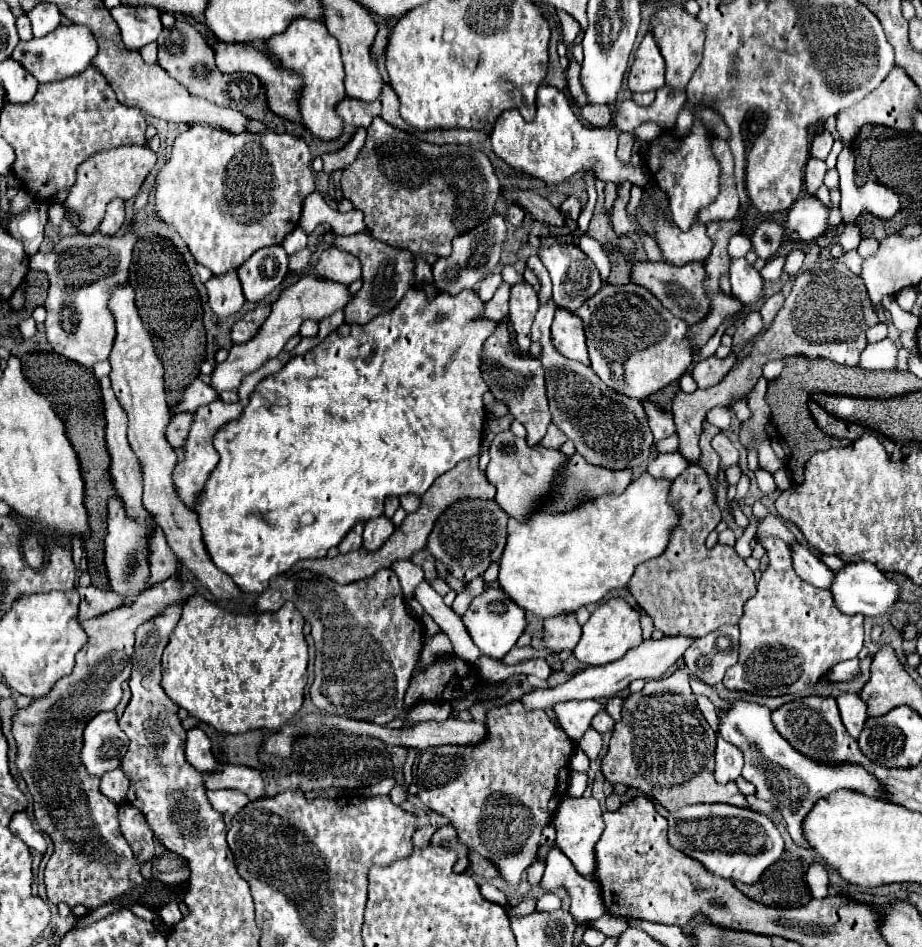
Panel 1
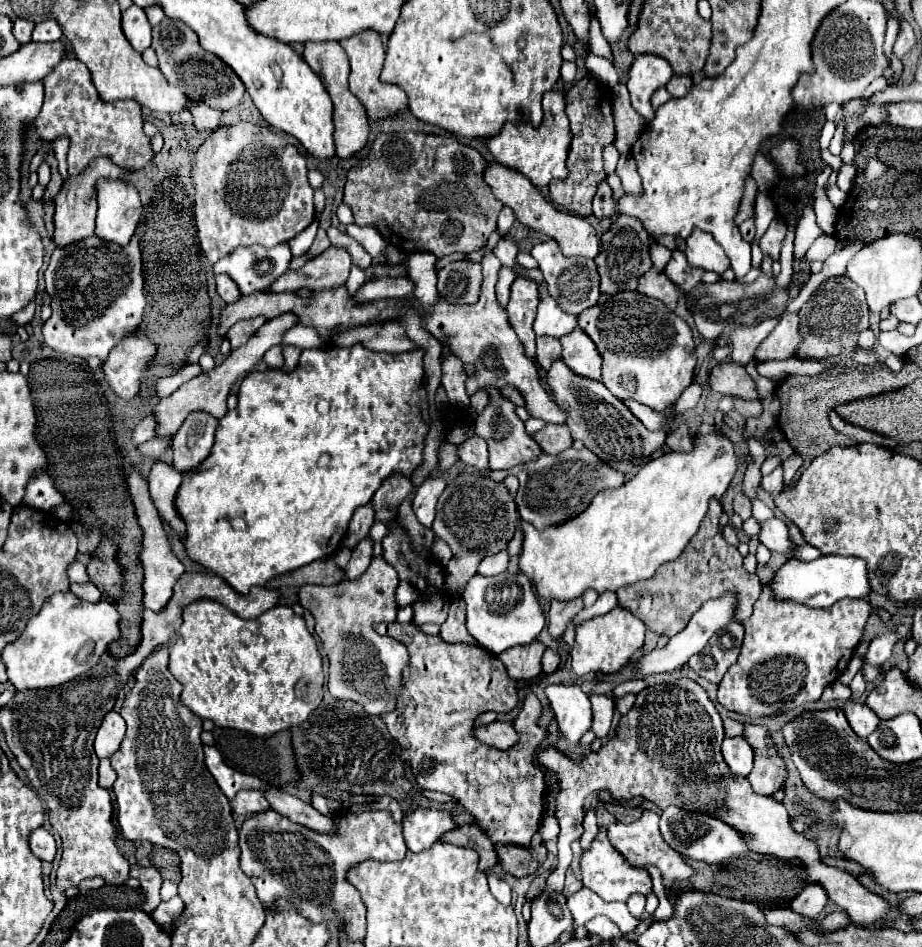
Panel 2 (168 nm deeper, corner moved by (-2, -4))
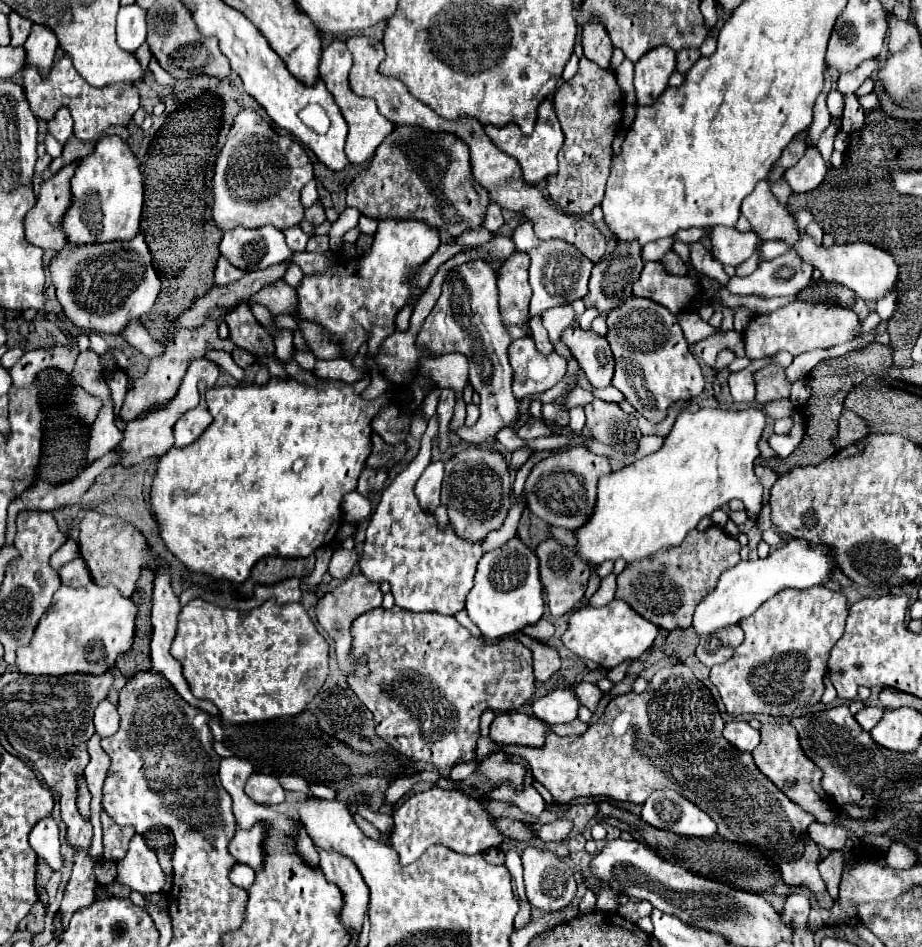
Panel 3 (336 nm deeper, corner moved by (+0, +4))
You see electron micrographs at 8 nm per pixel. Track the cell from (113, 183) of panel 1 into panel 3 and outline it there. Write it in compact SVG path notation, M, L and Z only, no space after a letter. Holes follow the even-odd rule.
M75 163L71 165L63 165L55 175L51 175L49 179L45 179L41 183L41 189L37 193L37 201L35 207L25 215L23 225L25 225L25 239L41 249L53 249L53 251L61 251L65 247L65 235L59 231L59 223L61 217L65 215L67 207L71 205L71 187L69 187L69 179L73 177L75 171Z

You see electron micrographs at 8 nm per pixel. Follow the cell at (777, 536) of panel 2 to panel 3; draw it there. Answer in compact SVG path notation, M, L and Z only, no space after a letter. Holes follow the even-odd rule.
M699 409L695 413L683 411L671 433L667 435L663 447L643 459L603 475L599 479L595 513L587 525L583 525L577 535L577 553L589 565L601 565L607 559L617 561L623 557L627 563L643 559L659 549L679 545L685 535L697 527L699 519L711 515L715 509L727 503L727 499L741 499L745 509L751 513L761 513L761 493L763 487L753 473L753 461L759 457L759 439L765 429L765 413L761 409Z

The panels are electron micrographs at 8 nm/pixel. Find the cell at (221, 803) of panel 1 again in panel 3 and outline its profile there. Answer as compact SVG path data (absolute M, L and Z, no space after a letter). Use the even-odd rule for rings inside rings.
M255 773L247 779L245 793L251 795L253 801L263 805L277 805L285 799L285 789L279 785L279 781L273 775Z

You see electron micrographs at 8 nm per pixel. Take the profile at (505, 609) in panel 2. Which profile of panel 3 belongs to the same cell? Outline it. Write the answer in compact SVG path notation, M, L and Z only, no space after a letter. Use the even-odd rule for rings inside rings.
M513 537L505 545L491 549L477 565L475 585L467 595L467 613L485 637L495 639L515 633L543 617L543 585L539 579L537 555L519 539Z

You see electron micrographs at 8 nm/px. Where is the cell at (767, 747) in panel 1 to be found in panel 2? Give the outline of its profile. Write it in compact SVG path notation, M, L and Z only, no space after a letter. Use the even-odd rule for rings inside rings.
M811 883L811 885L807 885L807 887L797 895L797 899L793 899L791 909L795 909L795 913L799 913L799 915L803 915L803 917L817 919L817 917L823 913L827 901L829 901L827 891L825 891L819 883Z

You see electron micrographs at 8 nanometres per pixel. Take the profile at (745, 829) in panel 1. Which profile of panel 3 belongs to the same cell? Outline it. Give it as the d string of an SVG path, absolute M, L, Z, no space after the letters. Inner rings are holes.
M669 789L655 791L645 799L641 805L641 819L657 829L667 829L677 835L713 837L717 833L715 821L705 811Z

